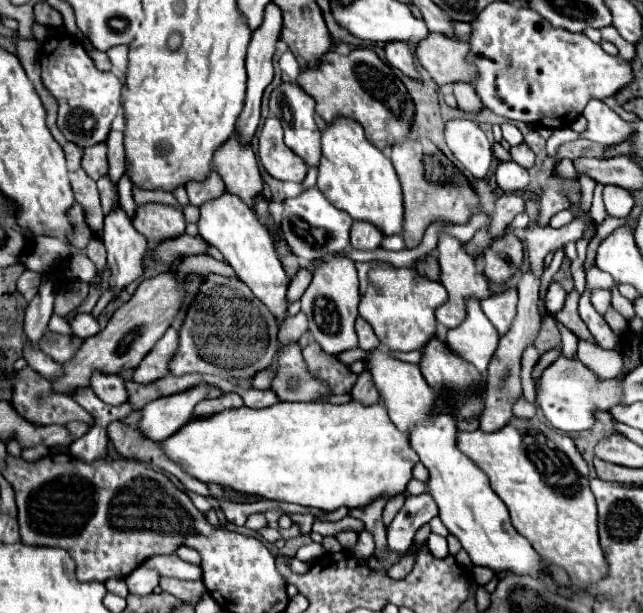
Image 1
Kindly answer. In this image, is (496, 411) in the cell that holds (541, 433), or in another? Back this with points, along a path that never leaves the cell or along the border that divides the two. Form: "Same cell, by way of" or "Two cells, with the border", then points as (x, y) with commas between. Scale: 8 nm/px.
Two cells, with the border (479, 429), (480, 431), (486, 433), (498, 432), (499, 430), (501, 430), (501, 428), (504, 428), (507, 424), (509, 424), (511, 418), (514, 417)

